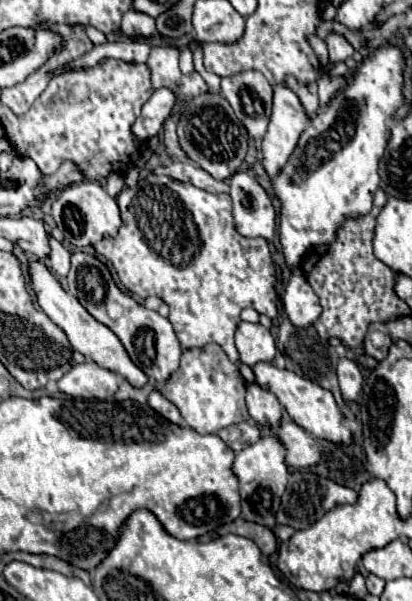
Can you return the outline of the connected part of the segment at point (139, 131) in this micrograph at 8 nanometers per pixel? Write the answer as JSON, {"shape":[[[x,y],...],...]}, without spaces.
{"shape":[[[157,89],[143,105],[141,117],[133,125],[133,133],[141,141],[149,141],[163,129],[163,123],[171,115],[173,107],[175,107],[175,93],[171,89]]]}

